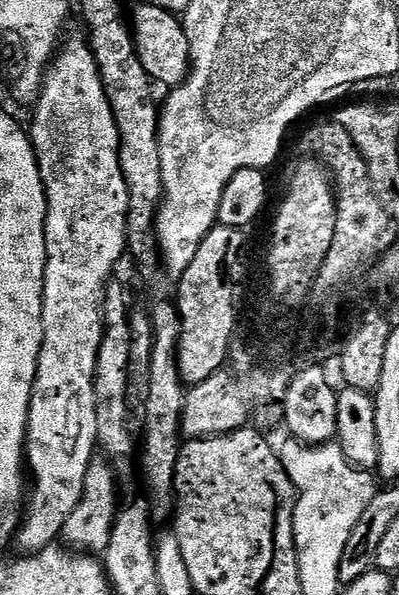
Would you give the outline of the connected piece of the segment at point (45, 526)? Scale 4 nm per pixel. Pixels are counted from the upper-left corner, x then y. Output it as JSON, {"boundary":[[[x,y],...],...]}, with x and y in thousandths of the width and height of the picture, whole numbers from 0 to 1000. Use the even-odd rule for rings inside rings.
{"boundary":[[[213,62],[185,64],[175,72],[158,76],[143,86],[133,104],[145,118],[120,118],[110,126],[105,156],[98,160],[85,185],[85,207],[73,207],[70,224],[75,237],[85,240],[85,254],[95,257],[95,281],[105,289],[105,308],[115,313],[115,469],[105,492],[105,585],[100,605],[90,618],[85,657],[75,674],[75,697],[65,714],[65,761],[70,775],[70,797],[80,805],[80,835],[60,857],[55,882],[40,899],[40,918],[48,918],[58,933],[98,931],[123,918],[138,916],[155,904],[160,881],[211,834],[213,808],[221,807],[221,787],[236,778],[246,746],[246,706],[241,696],[241,639],[246,637],[246,600],[256,583],[256,566],[266,561],[266,489],[278,479],[276,466],[296,447],[296,439],[321,420],[321,388],[326,385],[326,313],[306,292],[306,237],[291,195],[281,185],[273,161],[266,160],[266,143],[256,138],[256,123],[246,118],[246,101],[236,96],[228,72]]]}

